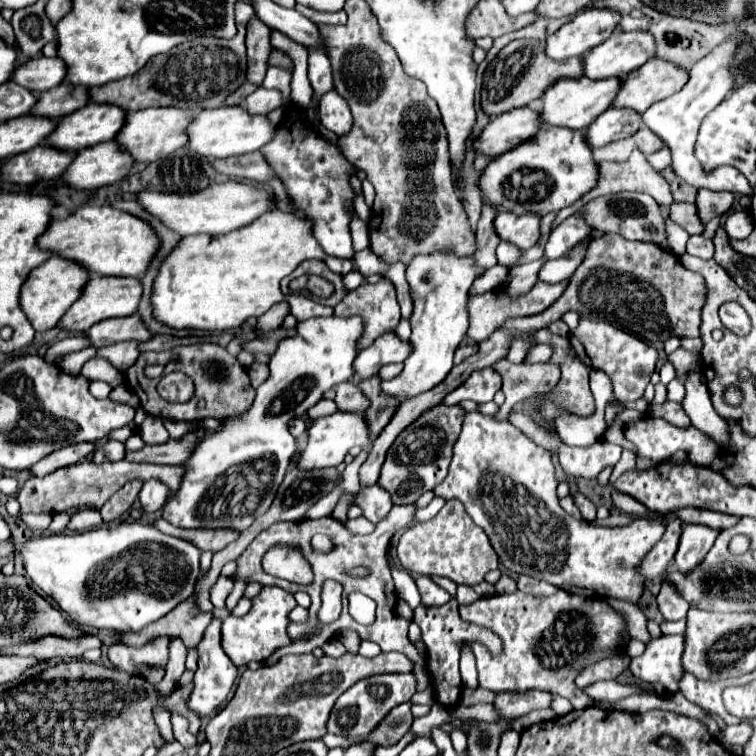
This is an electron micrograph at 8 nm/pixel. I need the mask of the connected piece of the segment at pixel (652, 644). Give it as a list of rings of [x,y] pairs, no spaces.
[[[683,634],[659,636],[655,640],[649,640],[641,656],[631,658],[629,670],[635,678],[653,684],[661,692],[667,692],[669,686],[675,686],[675,682],[679,682],[683,676],[681,666],[683,650],[685,650]]]

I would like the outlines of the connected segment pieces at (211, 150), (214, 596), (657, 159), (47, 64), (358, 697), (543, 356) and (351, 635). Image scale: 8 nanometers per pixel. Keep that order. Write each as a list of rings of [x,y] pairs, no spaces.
[[[221,106],[213,110],[203,110],[195,114],[185,128],[189,138],[189,148],[197,152],[199,156],[207,156],[211,160],[215,158],[227,158],[227,156],[239,156],[247,152],[255,152],[261,146],[265,146],[273,134],[275,126],[269,124],[265,116],[251,116],[241,106]]]
[[[219,576],[219,580],[213,584],[213,588],[211,588],[211,602],[213,604],[221,604],[221,602],[225,602],[225,598],[227,598],[227,594],[233,590],[233,578],[223,578],[223,576]]]
[[[665,146],[663,150],[651,154],[647,160],[649,160],[649,164],[655,166],[655,170],[663,170],[663,168],[667,168],[671,164],[671,152],[667,152],[667,146]]]
[[[37,56],[27,60],[25,64],[15,66],[15,72],[11,74],[11,82],[27,88],[31,94],[39,94],[43,90],[49,90],[63,82],[65,78],[65,64],[59,58],[45,58]]]
[[[383,674],[383,676],[369,676],[367,680],[359,680],[359,684],[353,684],[339,696],[335,702],[335,708],[331,710],[327,732],[331,734],[345,734],[353,740],[365,740],[367,734],[371,734],[379,722],[399,704],[409,702],[415,694],[415,676],[413,674]]]
[[[537,344],[537,346],[531,350],[529,364],[535,364],[535,362],[547,362],[551,356],[553,356],[553,346],[549,346],[549,344]]]
[[[341,630],[339,632],[339,637],[343,641],[345,641],[345,648],[349,652],[357,653],[361,639],[359,638],[359,635],[357,632],[352,630]]]

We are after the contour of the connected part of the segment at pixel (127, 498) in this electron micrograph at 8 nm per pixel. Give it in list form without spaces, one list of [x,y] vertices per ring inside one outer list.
[[[131,480],[127,482],[121,490],[117,490],[101,508],[101,516],[105,522],[113,522],[117,518],[121,518],[137,500],[137,494],[141,490],[141,480]]]

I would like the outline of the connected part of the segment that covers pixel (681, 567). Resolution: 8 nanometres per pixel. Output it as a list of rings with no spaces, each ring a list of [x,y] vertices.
[[[685,524],[681,540],[679,540],[677,554],[675,554],[675,568],[679,572],[683,572],[685,576],[691,570],[695,570],[705,560],[705,556],[711,550],[717,534],[719,532],[711,530],[709,526]]]

